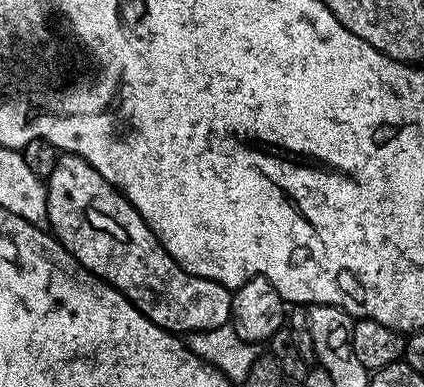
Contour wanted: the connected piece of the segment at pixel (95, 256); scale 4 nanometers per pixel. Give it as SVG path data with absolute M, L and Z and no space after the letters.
M63 153L46 183L46 220L55 238L78 263L115 286L152 324L179 336L230 322L232 291L216 280L187 272L160 244L134 205L88 160Z

